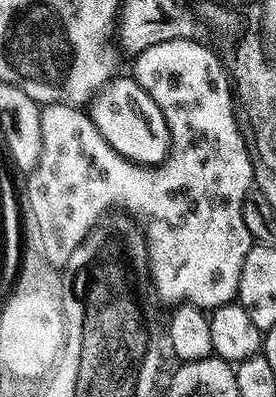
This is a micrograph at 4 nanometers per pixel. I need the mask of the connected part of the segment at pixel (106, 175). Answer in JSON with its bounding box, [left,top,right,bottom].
[23,37,255,309]

